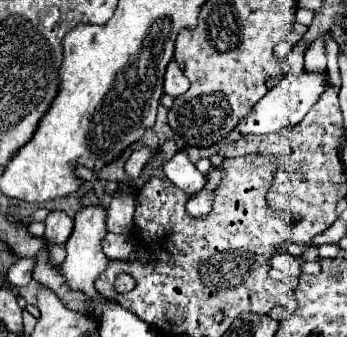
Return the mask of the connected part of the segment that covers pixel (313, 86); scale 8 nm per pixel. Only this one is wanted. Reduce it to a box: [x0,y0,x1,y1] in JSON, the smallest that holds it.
[186,71,326,163]

